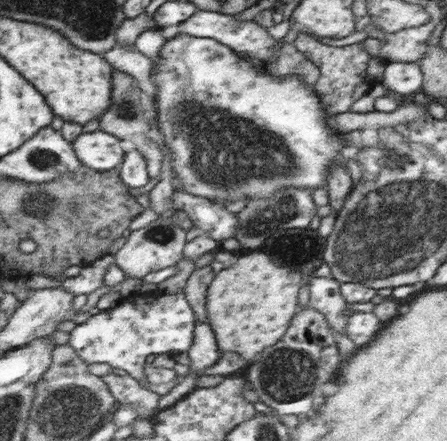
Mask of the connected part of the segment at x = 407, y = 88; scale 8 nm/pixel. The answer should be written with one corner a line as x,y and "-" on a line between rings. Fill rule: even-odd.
387,62
380,83
404,98
406,95
413,96
414,93
421,91
424,76
420,64

